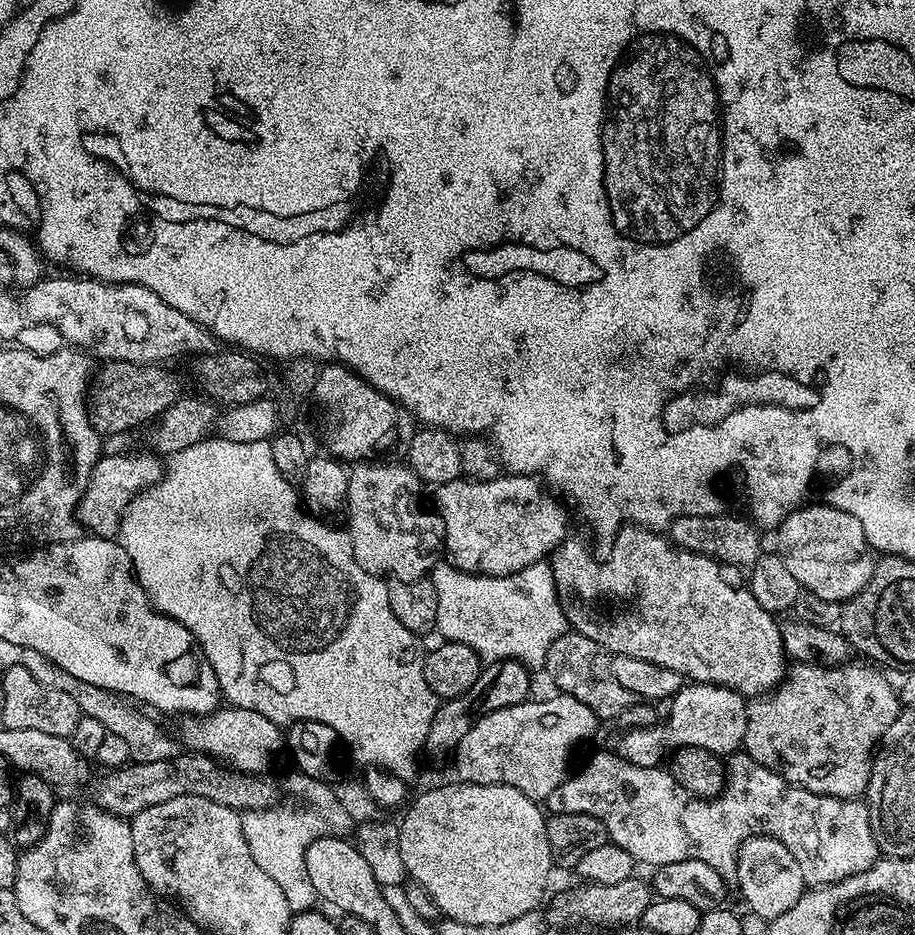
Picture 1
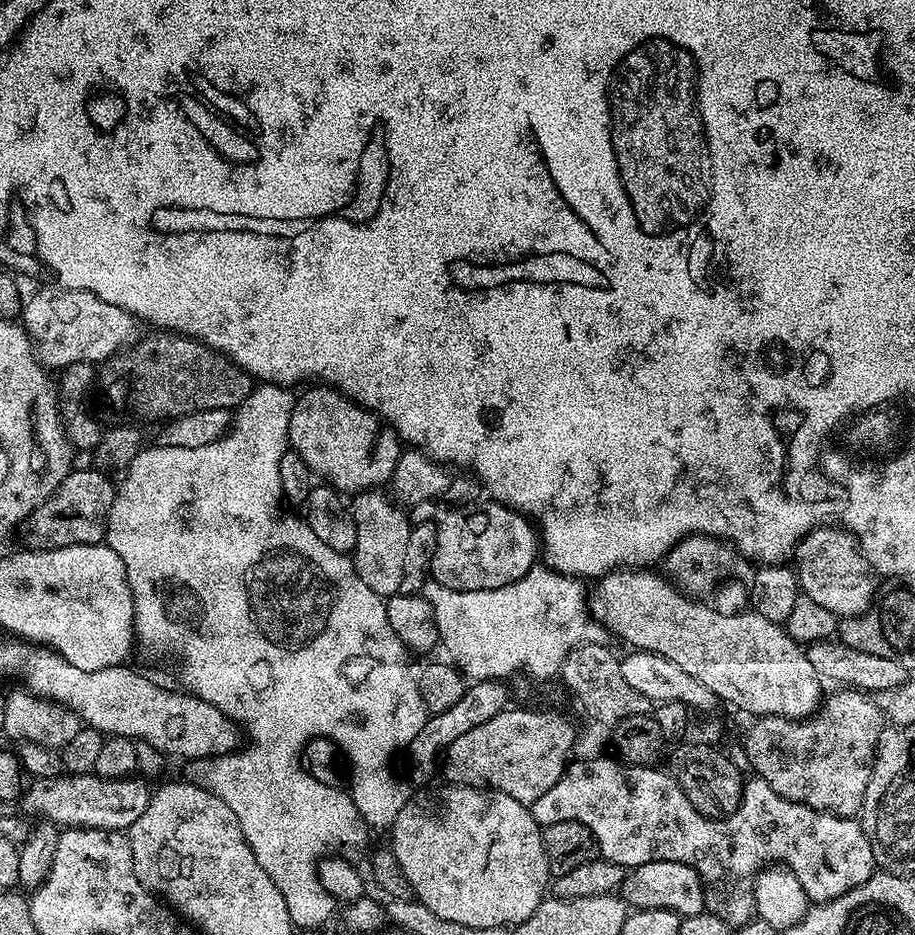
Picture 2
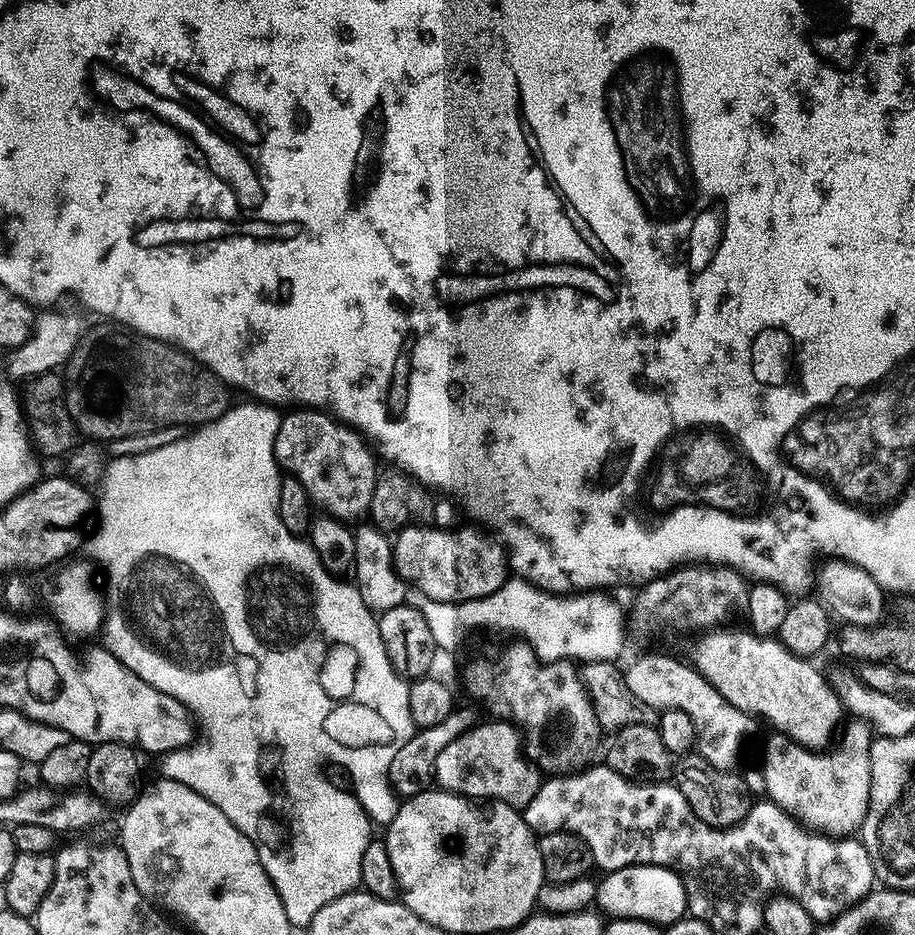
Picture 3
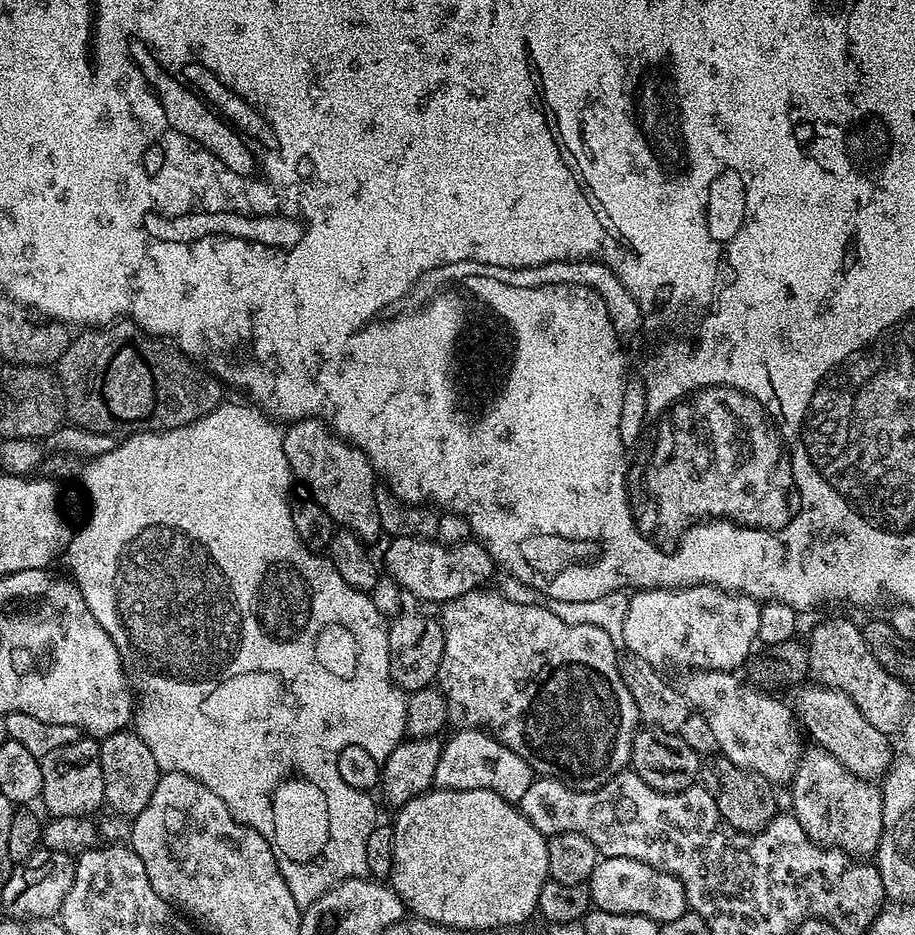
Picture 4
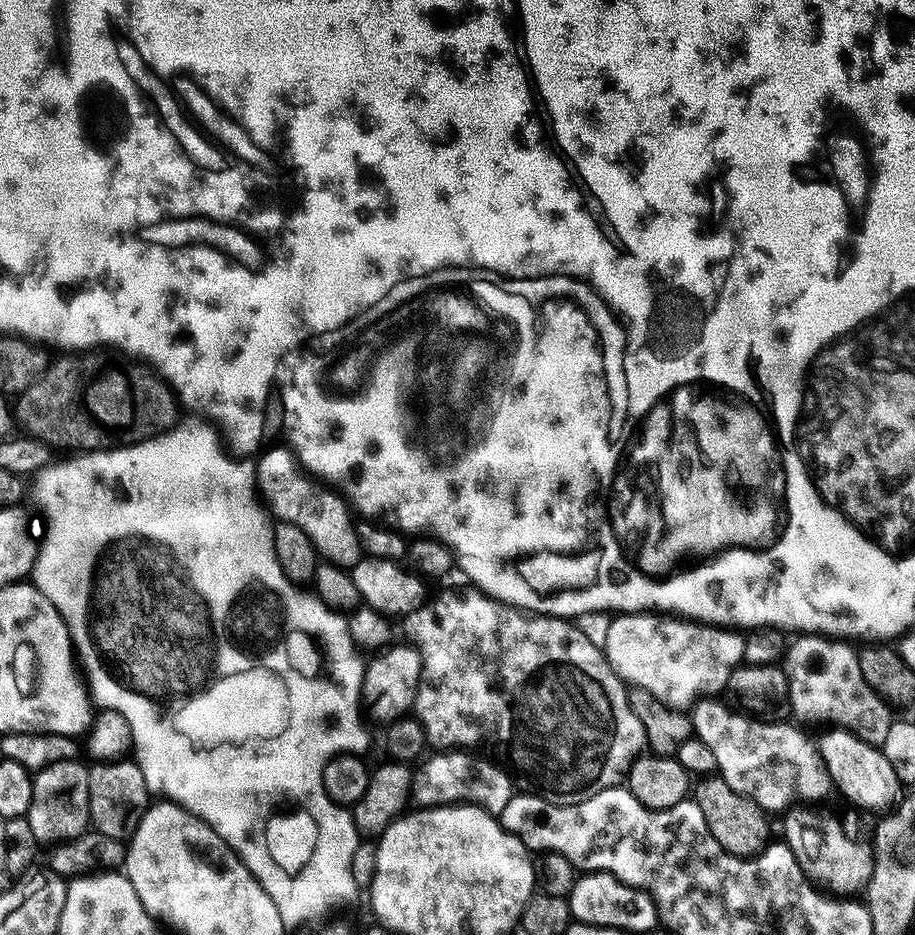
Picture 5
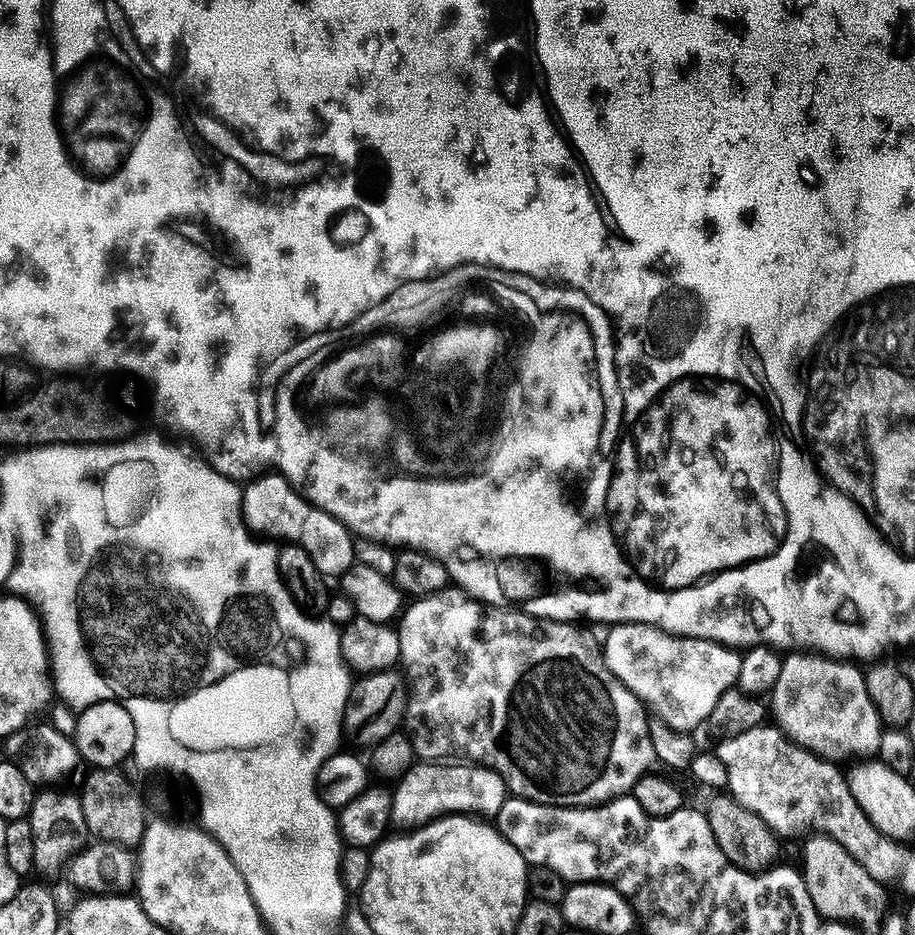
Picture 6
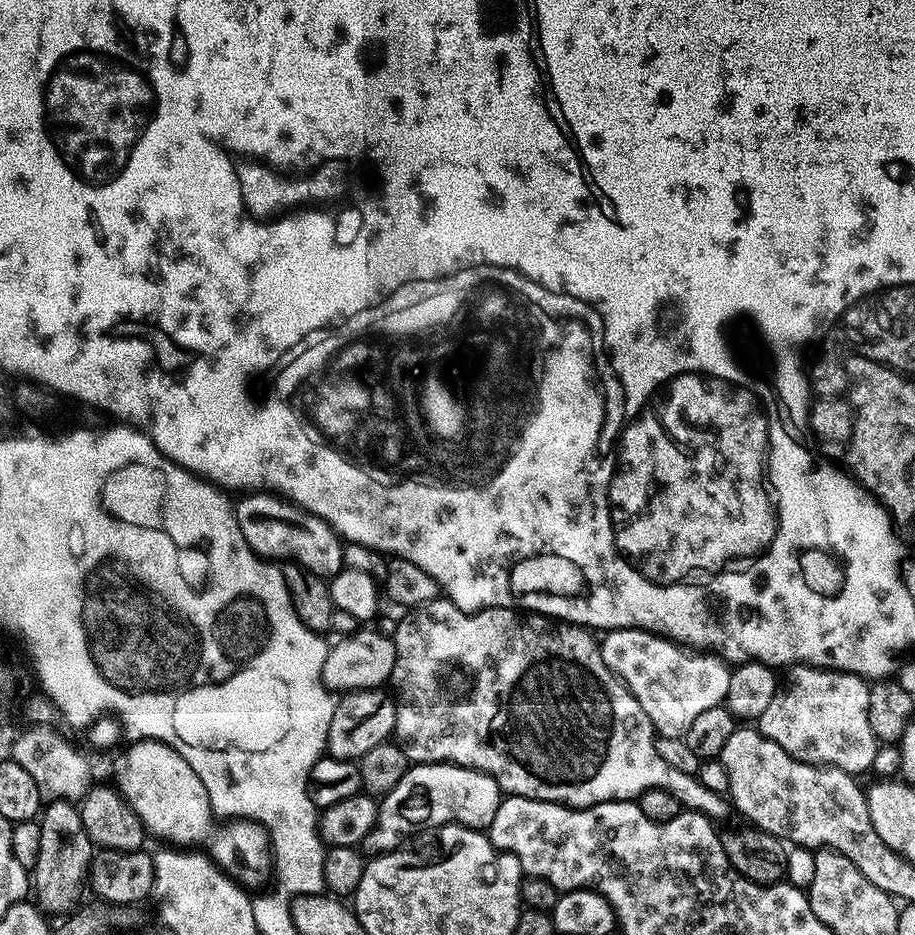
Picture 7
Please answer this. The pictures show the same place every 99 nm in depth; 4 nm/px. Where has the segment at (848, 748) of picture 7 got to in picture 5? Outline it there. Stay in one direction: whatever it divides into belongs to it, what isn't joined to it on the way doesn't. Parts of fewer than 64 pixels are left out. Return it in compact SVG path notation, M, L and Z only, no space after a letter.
M800 634L797 635L797 640L787 645L786 651L782 657L782 671L786 677L786 704L792 707L792 712L797 716L795 719L797 721L805 720L808 724L828 724L824 726L835 726L837 729L843 730L845 732L852 732L853 735L857 736L859 740L864 740L868 744L874 744L877 746L882 746L886 742L886 733L890 731L890 726L892 725L894 719L893 709L890 707L885 700L881 698L874 689L868 685L866 678L862 678L862 666L860 665L860 657L858 655L857 649L851 648L851 643L845 642L840 638L829 638L827 636L821 636L819 634Z

